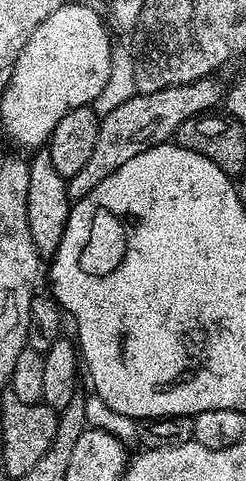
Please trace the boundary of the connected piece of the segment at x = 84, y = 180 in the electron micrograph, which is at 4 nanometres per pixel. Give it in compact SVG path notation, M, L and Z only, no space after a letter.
M210 76L200 78L191 84L160 89L159 92L135 93L118 108L103 116L94 152L91 152L91 157L83 166L83 170L66 181L66 190L70 199L82 198L97 184L101 184L112 172L117 171L123 164L127 164L132 157L174 137L179 124L183 121L212 111L219 106L224 99L225 88L217 80L216 77Z

